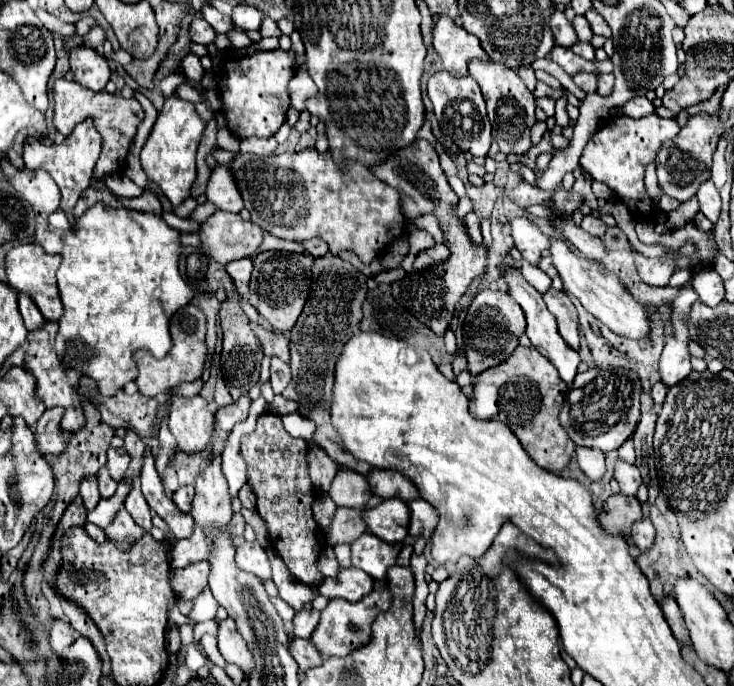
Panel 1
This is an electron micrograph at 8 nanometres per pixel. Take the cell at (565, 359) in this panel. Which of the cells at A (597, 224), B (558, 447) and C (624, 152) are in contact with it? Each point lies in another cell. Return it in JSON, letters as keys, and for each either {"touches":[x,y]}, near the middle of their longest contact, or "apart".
{"A":"apart","B":{"touches":[552,363]},"C":"apart"}

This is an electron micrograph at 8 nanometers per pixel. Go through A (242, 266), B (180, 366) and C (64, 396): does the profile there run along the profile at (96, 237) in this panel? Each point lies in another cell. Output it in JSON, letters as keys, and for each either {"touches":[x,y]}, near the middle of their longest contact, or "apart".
{"A":"apart","B":{"touches":[150,351]},"C":{"touches":[56,349]}}

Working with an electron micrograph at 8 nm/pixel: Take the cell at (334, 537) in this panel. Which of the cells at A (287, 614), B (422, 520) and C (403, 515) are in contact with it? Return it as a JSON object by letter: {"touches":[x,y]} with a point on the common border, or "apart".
{"A":"apart","B":"apart","C":{"touches":[364,520]}}

